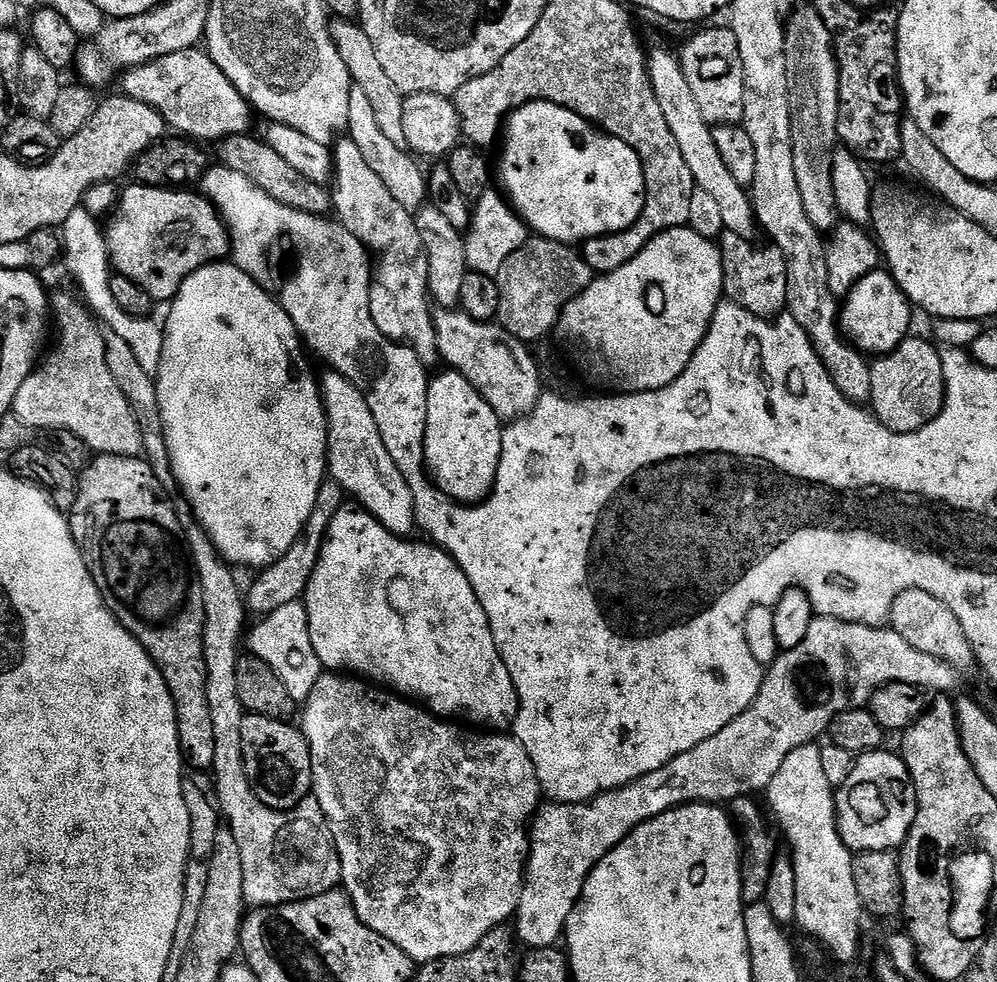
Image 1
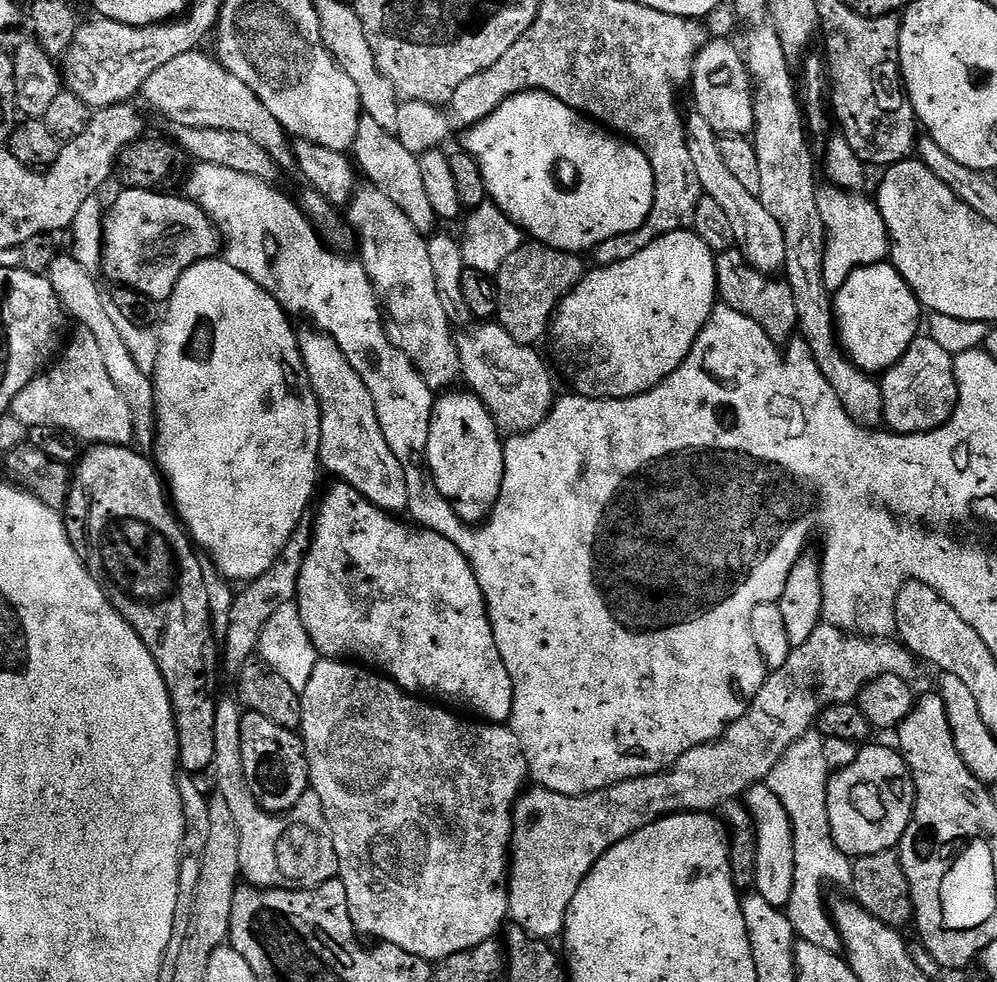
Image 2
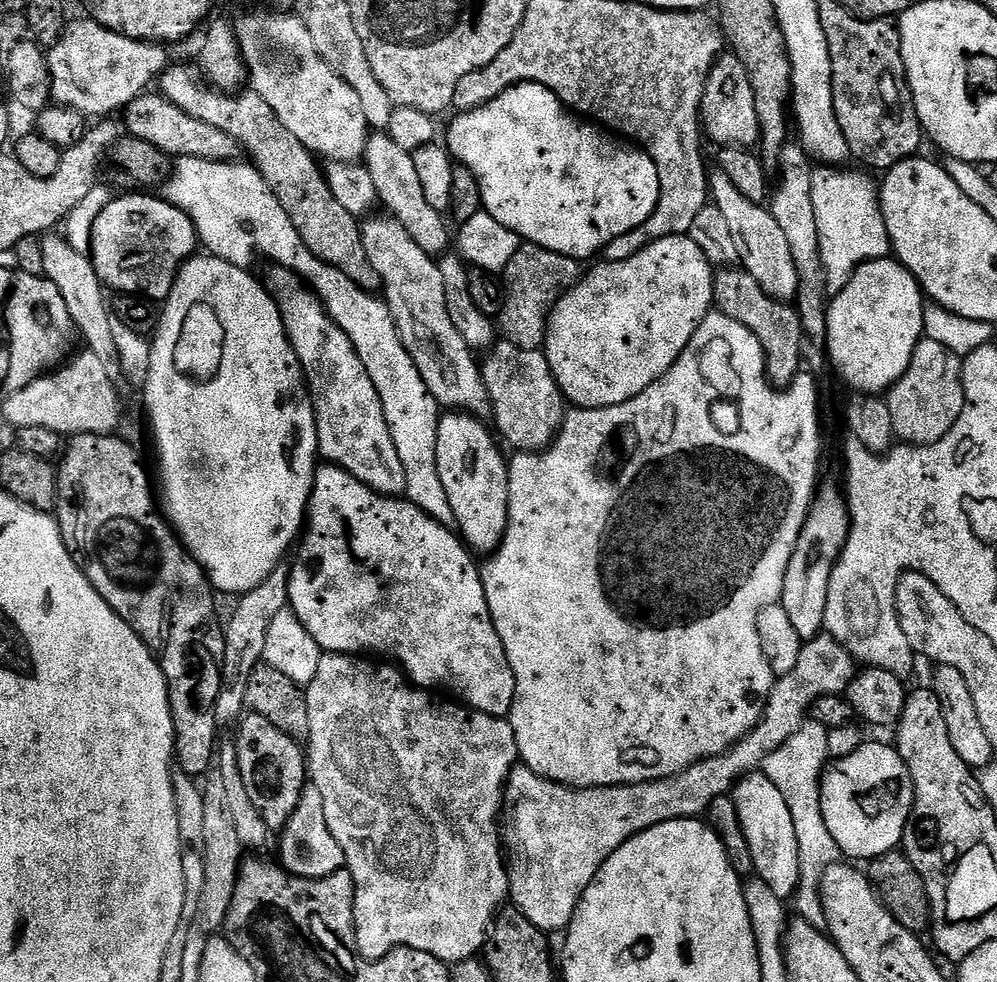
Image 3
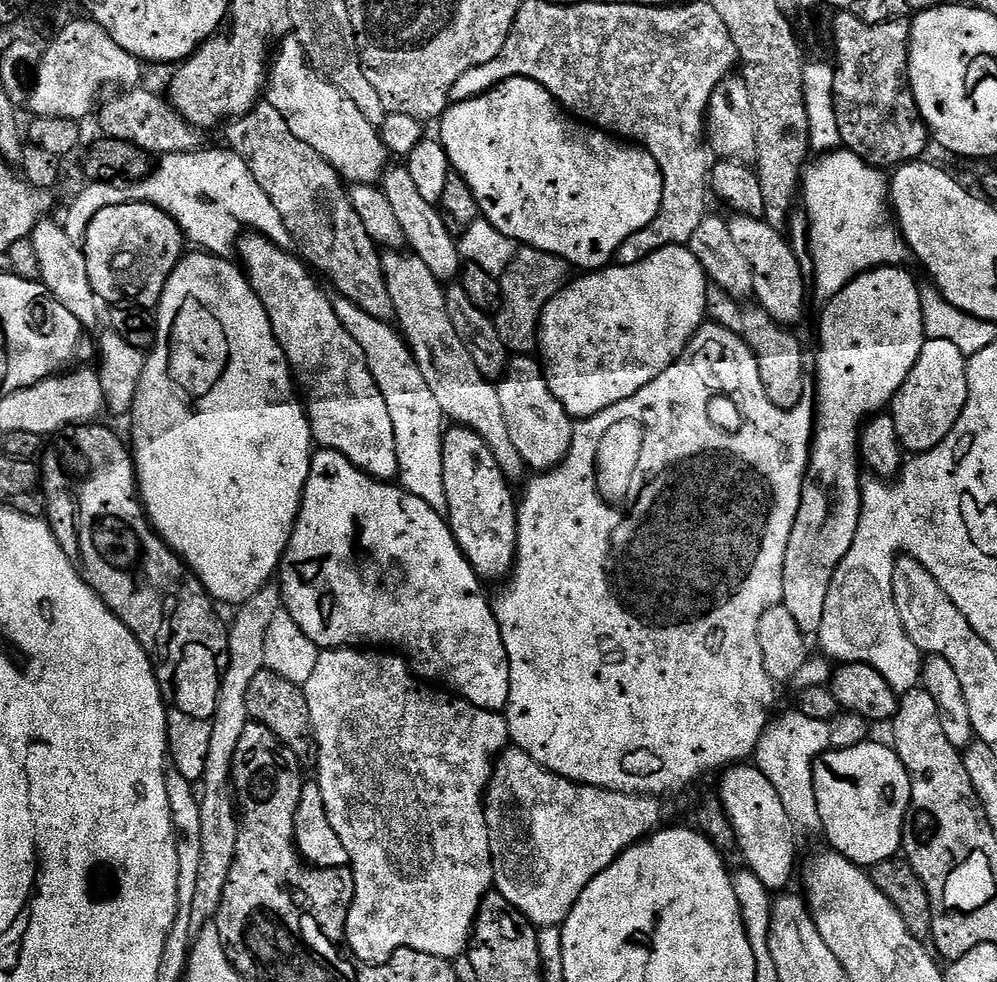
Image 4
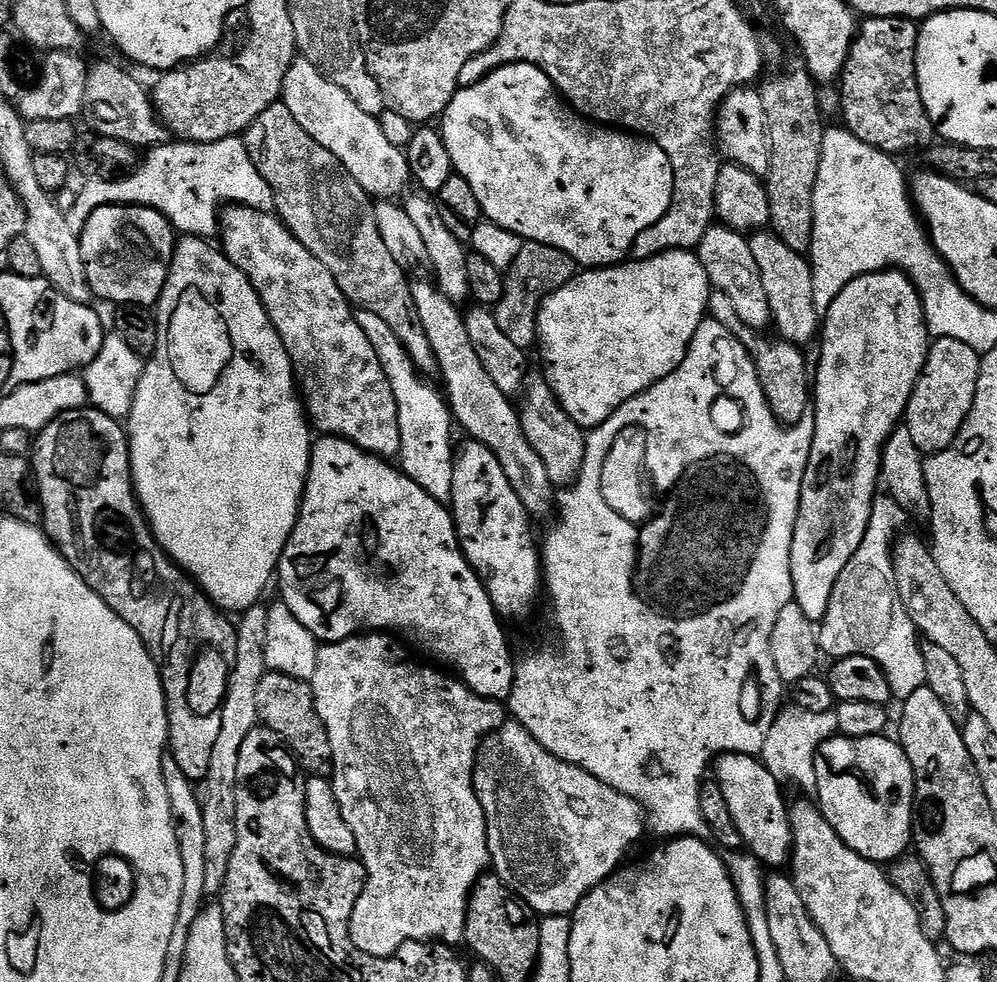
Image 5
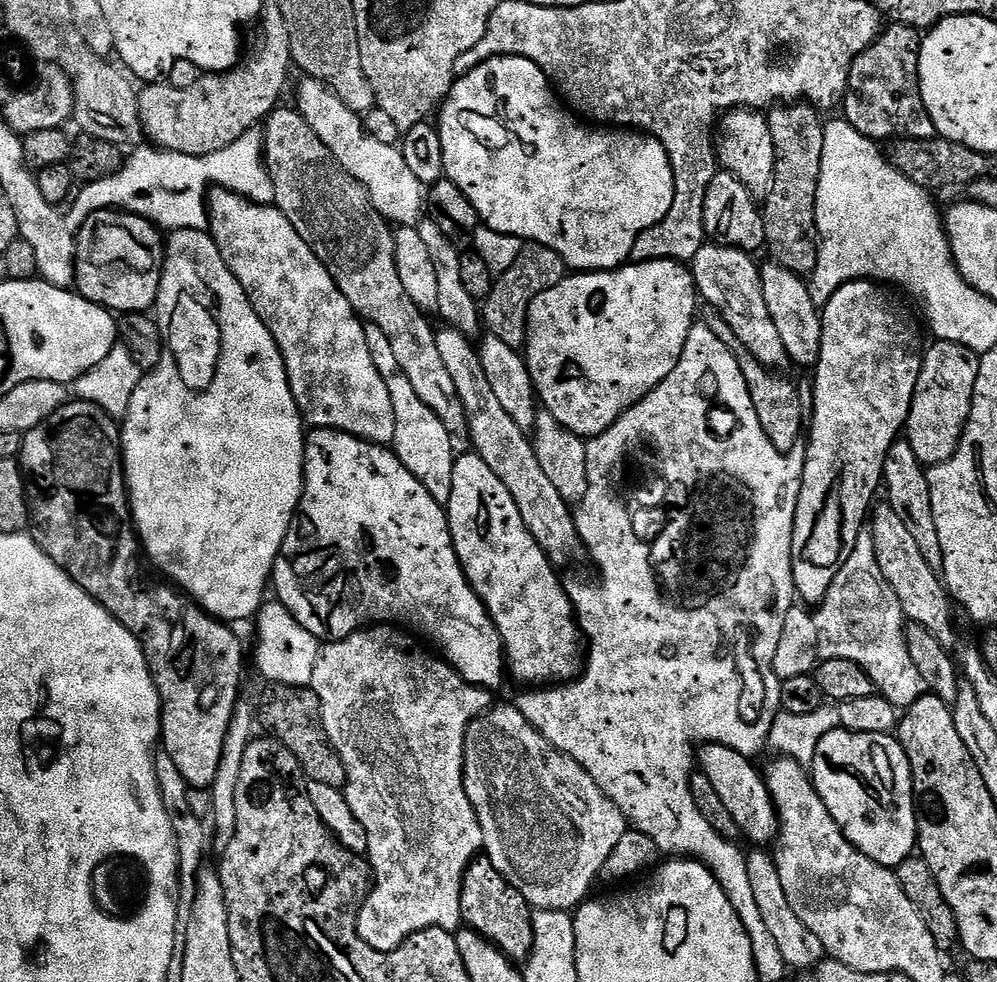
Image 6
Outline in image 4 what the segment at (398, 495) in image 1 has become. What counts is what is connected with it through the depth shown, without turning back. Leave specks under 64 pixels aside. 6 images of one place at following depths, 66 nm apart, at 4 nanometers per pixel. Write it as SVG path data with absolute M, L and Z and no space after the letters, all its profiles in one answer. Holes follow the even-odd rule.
M255 230L245 231L238 241L238 253L244 259L243 267L252 281L252 289L260 295L260 301L272 319L272 328L288 353L288 362L299 387L306 396L308 391L306 415L312 422L312 439L320 448L341 452L363 472L369 472L375 480L395 481L400 474L400 463L394 418L390 418L390 406L386 406L386 398L368 365L367 355L352 335L351 329L340 320L333 297L328 297L323 286L312 277L313 269L299 255L291 256L284 251L288 250Z

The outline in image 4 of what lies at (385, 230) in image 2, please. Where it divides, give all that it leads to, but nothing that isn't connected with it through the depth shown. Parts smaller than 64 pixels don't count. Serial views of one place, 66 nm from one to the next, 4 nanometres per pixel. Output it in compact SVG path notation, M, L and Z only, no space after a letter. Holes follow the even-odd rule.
M388 250L382 256L384 279L388 282L395 311L400 312L403 335L410 345L412 355L424 372L428 385L434 390L441 413L457 425L474 430L487 442L500 468L515 478L526 471L526 461L521 445L514 442L506 420L499 387L489 377L483 376L472 357L461 329L448 312L446 288L435 272L422 262L422 258L404 250Z

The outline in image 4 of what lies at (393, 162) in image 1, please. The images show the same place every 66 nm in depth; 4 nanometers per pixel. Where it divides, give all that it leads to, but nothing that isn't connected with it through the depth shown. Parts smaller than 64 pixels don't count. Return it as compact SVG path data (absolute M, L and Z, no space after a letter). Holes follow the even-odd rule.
M404 166L389 167L382 177L382 187L386 198L390 198L390 204L394 206L398 214L400 225L404 227L407 239L411 241L411 251L420 256L422 262L426 262L426 266L430 266L430 270L435 272L441 281L455 281L462 272L460 245L457 237L455 235L452 237L451 230L453 229L449 221L438 211L437 205L431 204L422 194L422 190L414 186L414 178L410 178L407 167Z

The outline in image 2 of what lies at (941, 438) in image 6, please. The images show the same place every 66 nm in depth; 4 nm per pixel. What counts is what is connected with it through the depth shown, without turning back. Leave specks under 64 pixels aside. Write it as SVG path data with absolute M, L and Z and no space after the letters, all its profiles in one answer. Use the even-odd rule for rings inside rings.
M926 334L917 335L910 350L902 354L893 368L883 373L880 389L887 431L895 432L897 436L932 432L943 426L956 409L958 382L954 374L954 358Z

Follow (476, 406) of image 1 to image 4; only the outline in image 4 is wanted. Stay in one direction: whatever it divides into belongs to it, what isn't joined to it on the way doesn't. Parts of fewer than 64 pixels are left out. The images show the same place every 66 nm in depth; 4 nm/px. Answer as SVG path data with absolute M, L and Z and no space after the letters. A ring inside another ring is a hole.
M452 426L442 436L442 479L444 493L448 499L447 519L452 526L456 541L464 551L476 575L488 580L503 581L511 573L516 563L516 535L518 534L518 500L508 489L509 477L500 468L490 446L474 430L463 426Z

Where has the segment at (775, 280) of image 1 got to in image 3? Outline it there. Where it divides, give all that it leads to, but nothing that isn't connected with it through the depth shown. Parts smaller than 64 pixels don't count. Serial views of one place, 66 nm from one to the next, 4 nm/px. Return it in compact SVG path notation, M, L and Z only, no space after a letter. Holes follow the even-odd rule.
M724 266L712 277L712 302L715 311L742 322L758 338L764 351L768 379L777 389L784 390L801 375L800 351L806 345L800 315L791 303L776 300L748 272L740 266Z

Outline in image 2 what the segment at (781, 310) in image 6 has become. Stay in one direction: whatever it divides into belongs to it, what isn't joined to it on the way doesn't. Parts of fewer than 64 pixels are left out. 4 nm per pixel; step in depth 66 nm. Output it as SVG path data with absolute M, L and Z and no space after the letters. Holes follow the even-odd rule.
M694 110L689 111L686 116L686 127L690 146L690 162L694 162L694 170L698 173L700 191L703 195L714 198L718 206L722 206L722 211L725 212L726 219L730 222L730 230L734 230L735 247L740 249L744 258L750 262L750 266L754 266L758 271L765 274L779 273L786 262L786 240L782 234L782 228L764 209L759 195L745 190L731 176L730 169L718 150L717 134L714 130L710 130L706 118L702 118L702 114Z

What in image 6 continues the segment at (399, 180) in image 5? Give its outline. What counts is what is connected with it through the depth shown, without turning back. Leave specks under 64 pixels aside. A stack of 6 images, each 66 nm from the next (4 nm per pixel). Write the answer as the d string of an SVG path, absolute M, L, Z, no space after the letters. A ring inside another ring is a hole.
M323 86L312 87L316 88L304 88L300 92L300 117L327 146L332 157L368 191L370 202L379 216L392 226L415 225L426 208L426 188L414 178L410 166L406 166L406 158L399 147L370 138L361 113L350 110L350 106L346 106L346 102L339 100L331 90Z

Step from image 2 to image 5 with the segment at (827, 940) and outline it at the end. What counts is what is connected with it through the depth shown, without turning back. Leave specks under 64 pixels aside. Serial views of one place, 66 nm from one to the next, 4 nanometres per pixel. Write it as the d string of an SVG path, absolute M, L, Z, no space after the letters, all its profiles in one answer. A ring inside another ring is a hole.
M784 706L774 726L770 726L770 734L766 734L766 746L762 746L759 759L764 761L766 770L774 774L774 778L785 785L793 784L801 788L801 793L812 794L816 791L816 755L830 737L838 733L838 718L835 711L826 714L813 714L811 710L802 710L795 706Z

